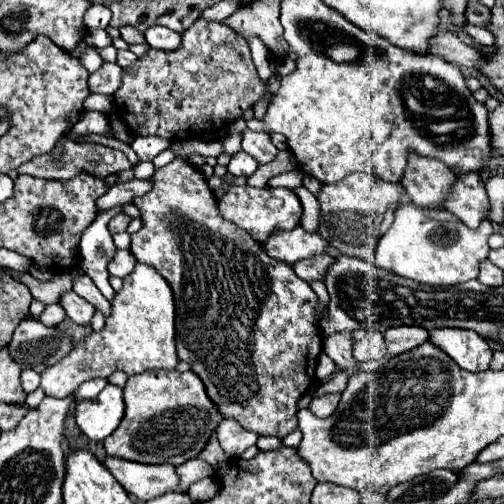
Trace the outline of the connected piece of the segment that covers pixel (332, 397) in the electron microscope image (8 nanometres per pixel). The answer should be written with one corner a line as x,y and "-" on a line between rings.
322,394
312,400
310,412
316,416
330,416
336,410
338,400
340,400
340,394

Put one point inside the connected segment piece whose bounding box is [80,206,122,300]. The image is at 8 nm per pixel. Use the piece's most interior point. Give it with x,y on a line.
96,247

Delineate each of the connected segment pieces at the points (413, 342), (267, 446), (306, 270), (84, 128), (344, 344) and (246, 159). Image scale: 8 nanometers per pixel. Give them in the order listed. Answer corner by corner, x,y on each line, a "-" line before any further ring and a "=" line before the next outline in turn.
396,326
396,328
388,328
384,332
384,338
388,352
392,356
398,356
424,344
428,340
428,330
420,326
=
260,436
256,440
256,446
260,450
274,450
274,448
280,448
282,446
282,440
280,438
274,438
274,436
=
328,254
304,258
304,260
300,260
300,262
294,264
294,272
296,272
302,280
306,280
306,282
310,282
310,280
324,280
324,272
326,272
326,268
332,264
332,260
334,260
334,258
328,256
=
84,112
79,122
71,129
76,134
98,134
106,136
108,131
108,118
102,112
=
338,332
338,334
324,338
324,352
328,356
332,356
338,370
354,368
356,360
352,356
352,344
354,344
352,332
=
240,150
238,154
234,154
232,160
230,160
230,164
228,164
228,172
230,174
234,174
234,176
246,176
246,178
252,176
256,172
256,168
258,168
258,162
250,154
246,154
244,150

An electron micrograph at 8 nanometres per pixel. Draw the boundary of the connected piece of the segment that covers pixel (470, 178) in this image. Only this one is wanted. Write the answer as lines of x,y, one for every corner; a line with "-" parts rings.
478,172
458,176
442,206
458,216
468,228
478,228
478,224
490,214
490,200

